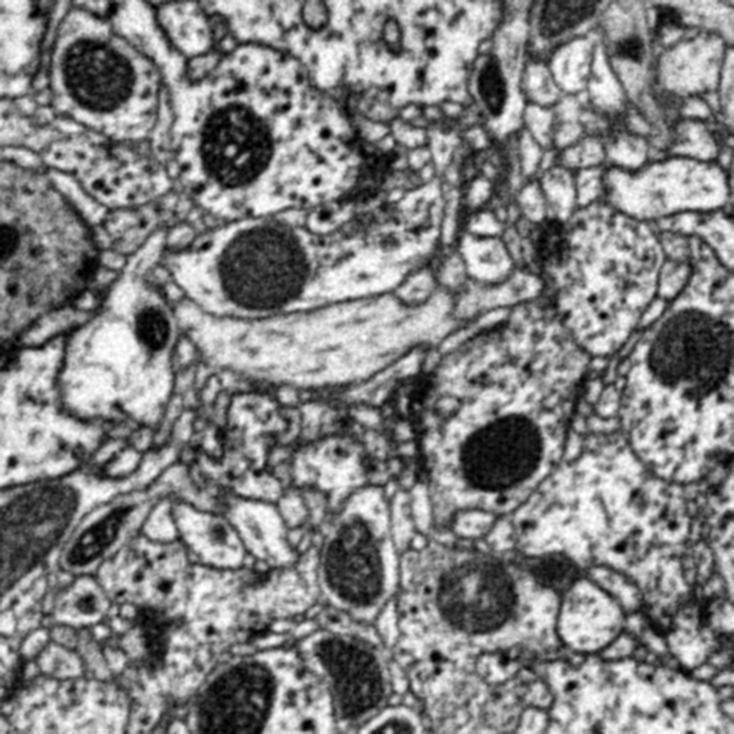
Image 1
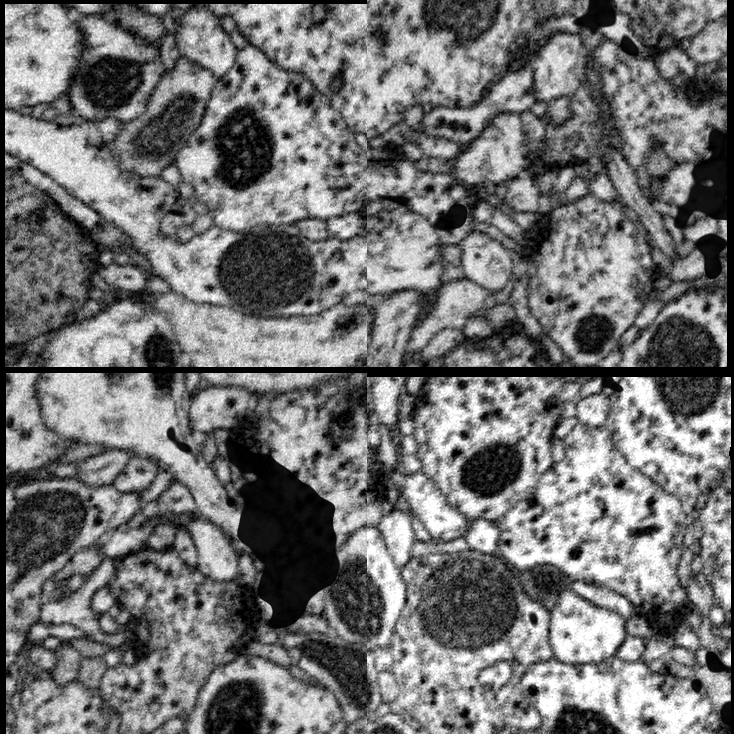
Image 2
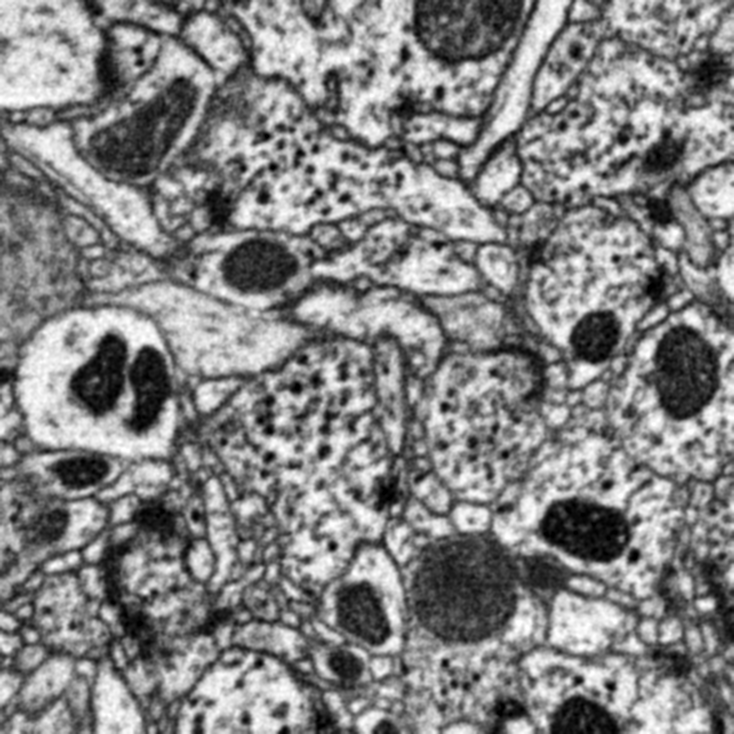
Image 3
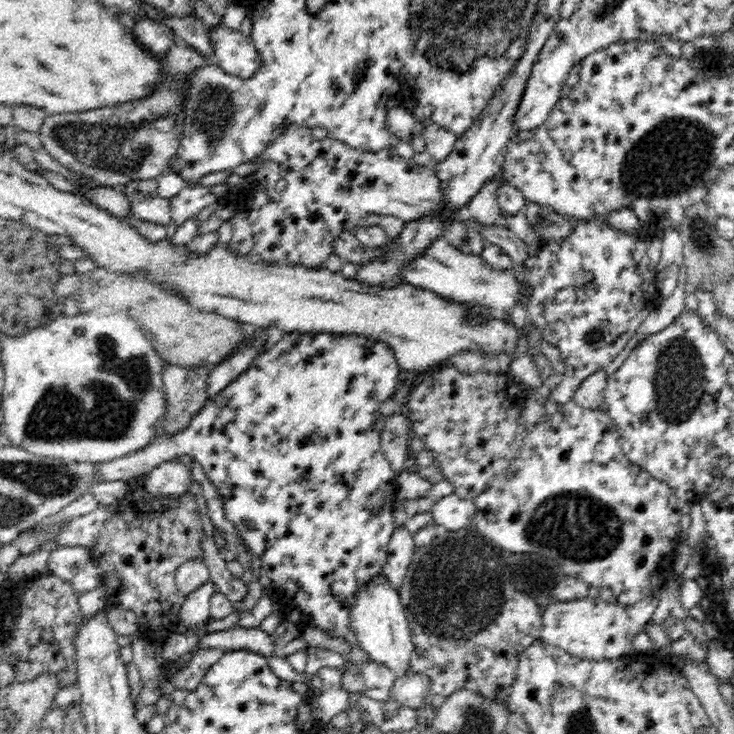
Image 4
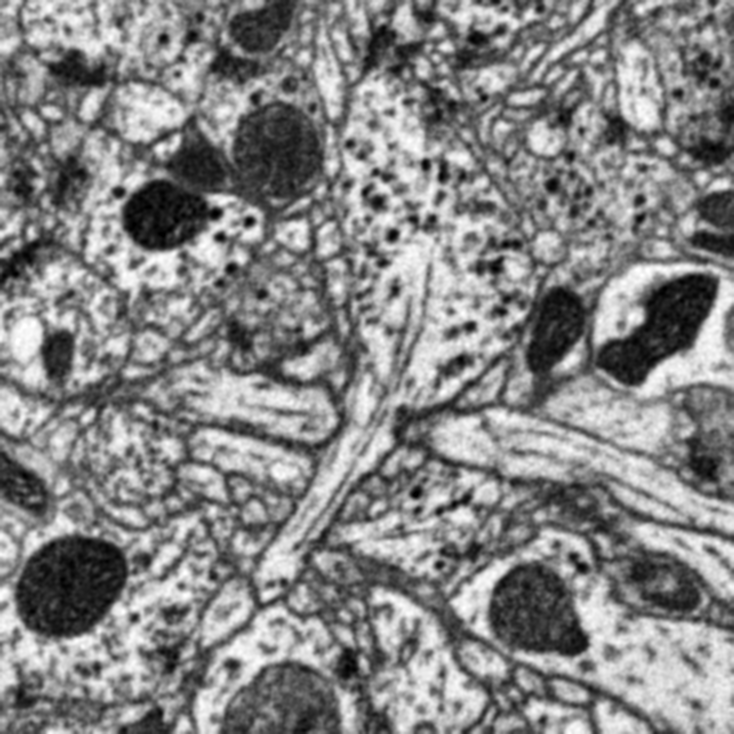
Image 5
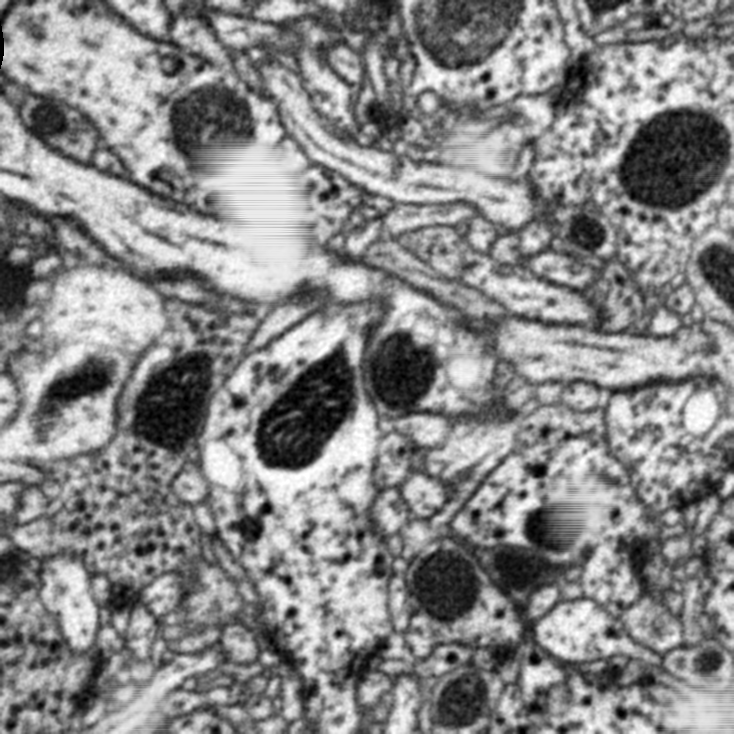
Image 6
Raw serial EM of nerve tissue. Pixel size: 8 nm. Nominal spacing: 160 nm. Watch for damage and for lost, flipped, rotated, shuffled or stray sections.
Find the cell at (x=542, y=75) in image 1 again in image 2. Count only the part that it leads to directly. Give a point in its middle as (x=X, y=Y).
(x=514, y=92)

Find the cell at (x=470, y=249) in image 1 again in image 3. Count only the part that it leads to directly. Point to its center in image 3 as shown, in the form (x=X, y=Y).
(x=497, y=262)

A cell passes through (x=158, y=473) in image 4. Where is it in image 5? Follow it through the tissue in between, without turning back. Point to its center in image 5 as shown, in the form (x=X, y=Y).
(x=547, y=247)

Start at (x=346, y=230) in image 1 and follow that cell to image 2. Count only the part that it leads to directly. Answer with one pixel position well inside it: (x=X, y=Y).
(x=270, y=270)

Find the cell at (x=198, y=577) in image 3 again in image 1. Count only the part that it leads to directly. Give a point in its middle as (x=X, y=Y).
(x=218, y=544)

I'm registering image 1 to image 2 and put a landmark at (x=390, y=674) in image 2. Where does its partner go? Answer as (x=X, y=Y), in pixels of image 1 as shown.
(x=393, y=665)

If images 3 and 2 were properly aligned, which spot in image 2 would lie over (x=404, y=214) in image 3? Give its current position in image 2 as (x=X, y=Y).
(x=396, y=213)

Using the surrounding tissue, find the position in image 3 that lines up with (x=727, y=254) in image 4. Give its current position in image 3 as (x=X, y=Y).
(x=727, y=254)

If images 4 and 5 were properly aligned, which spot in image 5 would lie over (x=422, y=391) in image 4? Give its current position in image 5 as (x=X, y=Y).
(x=311, y=345)

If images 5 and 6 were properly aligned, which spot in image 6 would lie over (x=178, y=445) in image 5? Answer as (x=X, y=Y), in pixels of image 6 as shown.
(x=559, y=296)

